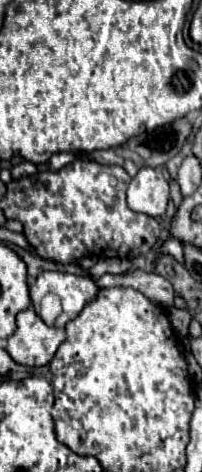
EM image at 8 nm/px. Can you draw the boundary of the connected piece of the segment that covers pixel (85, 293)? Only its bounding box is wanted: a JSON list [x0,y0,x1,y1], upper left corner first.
[30,272,98,328]

